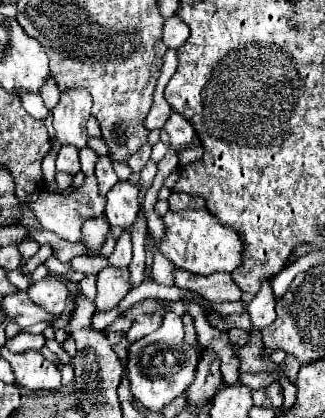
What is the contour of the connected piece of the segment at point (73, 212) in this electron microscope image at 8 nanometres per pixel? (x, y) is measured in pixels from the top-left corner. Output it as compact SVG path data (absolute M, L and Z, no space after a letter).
M83 147L79 151L79 159L81 159L81 167L85 167L85 181L71 195L49 193L49 191L41 189L41 191L33 191L33 195L27 197L27 211L39 221L39 225L47 231L57 233L61 239L67 239L71 243L79 241L79 231L81 231L83 219L89 219L91 215L101 215L105 211L105 197L99 195L97 179L95 179L95 163L97 163L99 155L93 149Z

